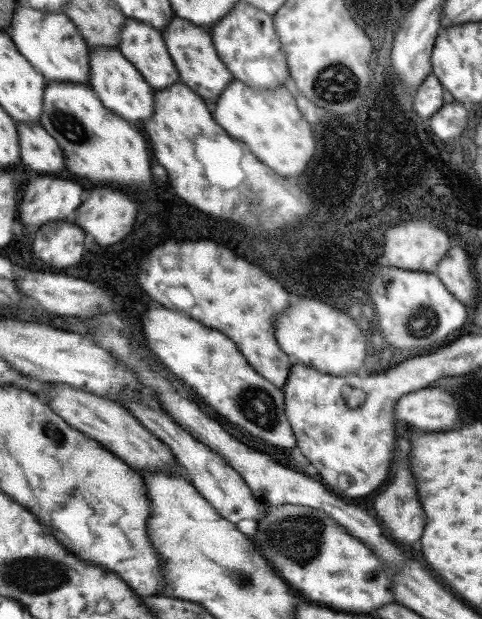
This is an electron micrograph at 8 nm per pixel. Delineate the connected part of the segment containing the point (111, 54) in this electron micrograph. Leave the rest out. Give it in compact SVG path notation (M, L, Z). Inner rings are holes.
M93 48L90 50L91 81L102 103L127 121L145 123L155 113L155 89L146 81L136 66L120 48Z

